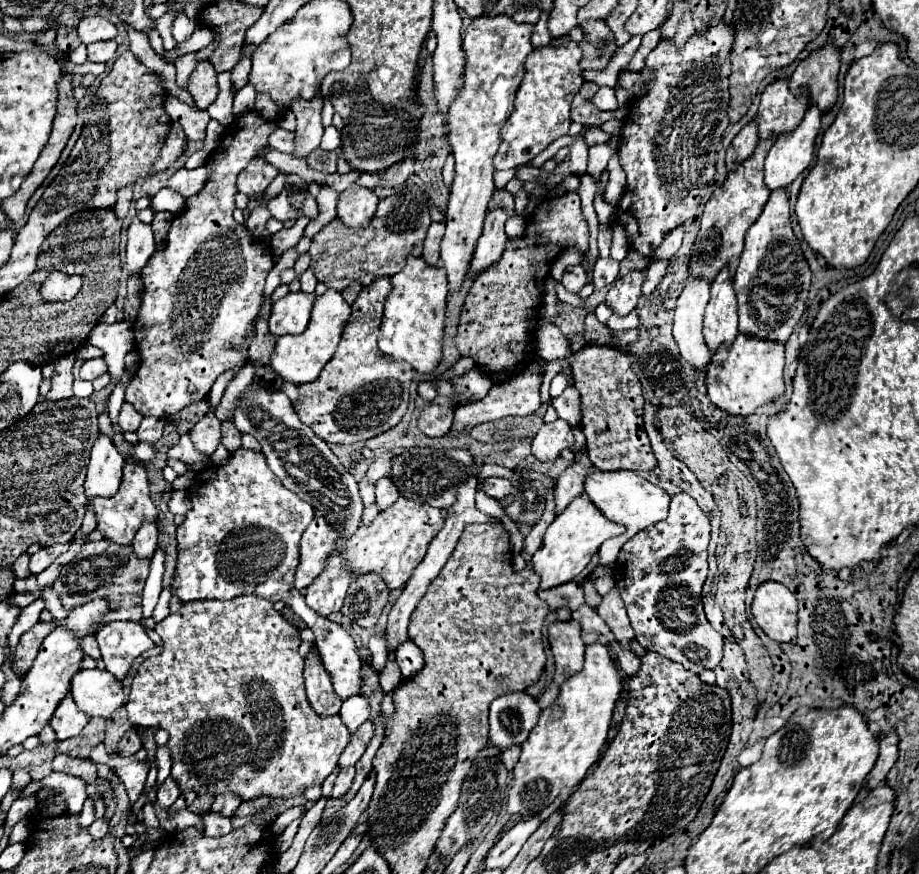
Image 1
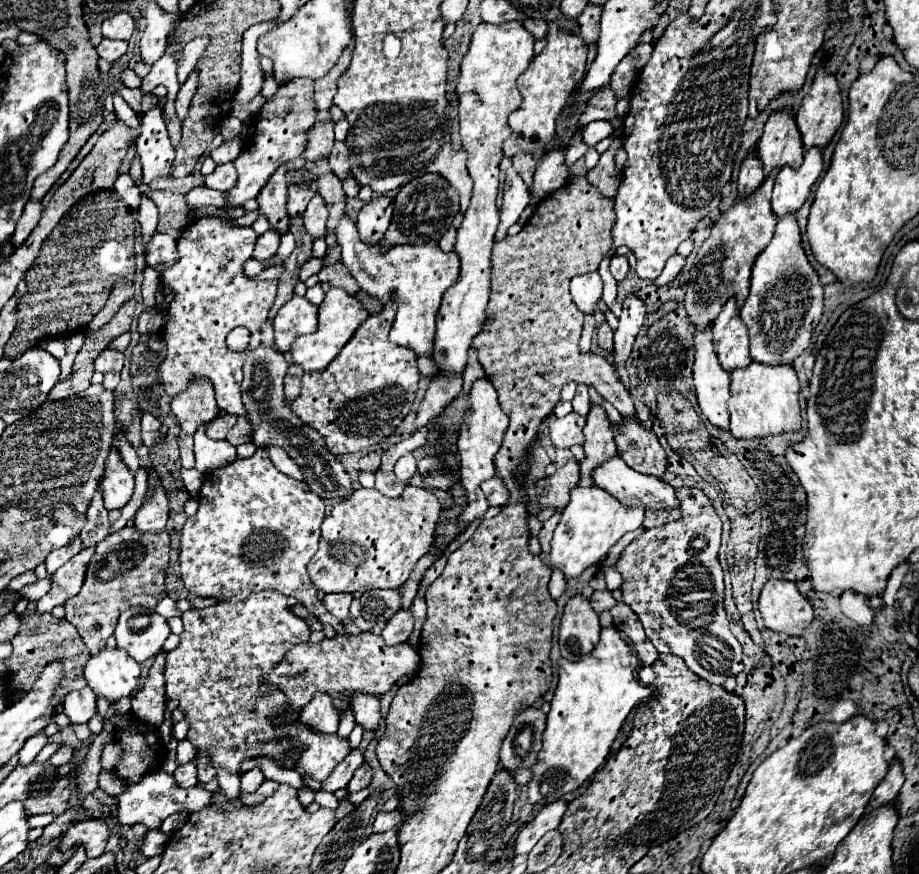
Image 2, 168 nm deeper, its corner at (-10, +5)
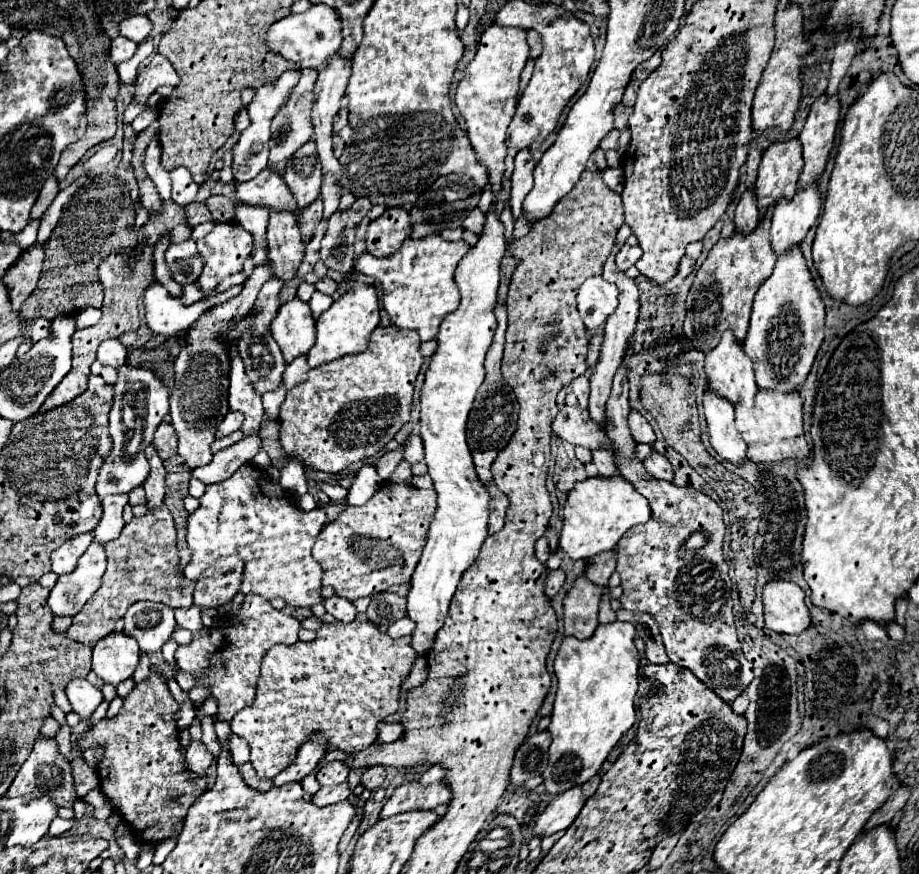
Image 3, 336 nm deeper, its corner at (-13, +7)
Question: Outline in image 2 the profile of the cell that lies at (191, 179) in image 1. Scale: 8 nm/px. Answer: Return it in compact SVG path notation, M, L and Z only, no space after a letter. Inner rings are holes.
M225 163L225 165L217 165L213 173L203 177L203 183L209 189L217 189L217 191L227 191L235 185L237 181L237 171L233 167L233 163Z

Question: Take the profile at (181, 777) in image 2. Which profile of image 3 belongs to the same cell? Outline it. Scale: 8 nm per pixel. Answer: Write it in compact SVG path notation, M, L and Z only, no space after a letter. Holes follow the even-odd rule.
M190 741L188 749L186 749L186 763L188 763L188 769L198 773L198 775L204 775L208 771L208 767L212 765L212 753L206 749L206 745L202 741Z

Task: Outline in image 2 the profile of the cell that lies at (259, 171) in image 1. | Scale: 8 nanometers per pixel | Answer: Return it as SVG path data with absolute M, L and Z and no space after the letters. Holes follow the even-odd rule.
M281 165L257 195L261 215L265 215L271 223L271 227L279 233L289 229L289 217L287 217L287 209L285 209L285 205L287 205L287 179L285 179L285 175L287 175L287 167Z

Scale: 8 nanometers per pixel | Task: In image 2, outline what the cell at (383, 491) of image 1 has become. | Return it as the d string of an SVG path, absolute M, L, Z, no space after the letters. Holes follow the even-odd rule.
M405 453L405 455L395 463L395 469L393 469L397 481L401 481L403 485L409 483L409 479L415 475L415 471L417 471L417 461L415 461L415 457L413 457L411 453Z

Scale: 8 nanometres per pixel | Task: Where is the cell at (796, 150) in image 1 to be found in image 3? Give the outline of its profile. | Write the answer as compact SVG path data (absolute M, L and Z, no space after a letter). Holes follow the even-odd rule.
M818 185L806 187L804 191L796 193L792 201L780 199L780 203L774 207L770 229L774 255L778 257L790 251L790 247L798 247L806 239L810 227L814 227L818 215L820 215Z

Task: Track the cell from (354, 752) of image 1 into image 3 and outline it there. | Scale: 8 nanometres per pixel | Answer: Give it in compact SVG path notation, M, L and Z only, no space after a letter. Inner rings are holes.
M342 783L338 787L320 787L320 791L312 797L312 803L318 805L318 807L326 807L326 805L334 805L334 803L340 803L344 799L348 799L350 795L350 787L348 783Z

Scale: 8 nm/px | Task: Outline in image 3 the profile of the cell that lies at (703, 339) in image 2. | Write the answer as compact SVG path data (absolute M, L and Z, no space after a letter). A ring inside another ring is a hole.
M704 393L704 415L708 423L708 439L712 449L728 463L742 465L746 461L746 443L734 425L734 407L718 395Z

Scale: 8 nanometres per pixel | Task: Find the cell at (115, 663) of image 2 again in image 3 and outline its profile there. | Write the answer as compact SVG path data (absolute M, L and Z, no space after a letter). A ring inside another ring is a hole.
M112 633L98 641L92 655L92 671L96 671L104 683L118 685L132 677L140 659L140 649L126 633Z

